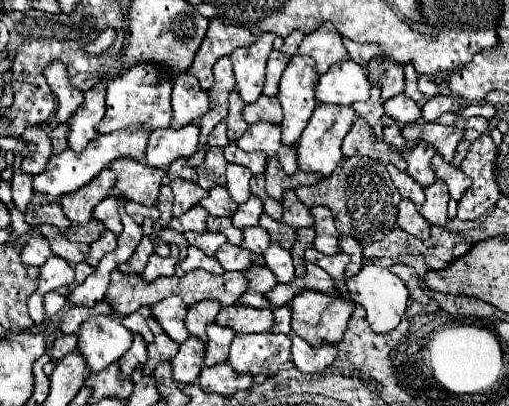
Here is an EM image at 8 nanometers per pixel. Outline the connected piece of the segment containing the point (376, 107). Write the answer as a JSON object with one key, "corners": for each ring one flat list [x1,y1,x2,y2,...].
{"corners":[[371,87,369,101,365,101,365,103,353,103,351,107,353,107,353,111,359,117,363,117,367,121,367,125,375,131,375,137,381,141,381,117,383,117,385,111,383,111,383,105,379,101,379,97,381,97,379,93,381,93,381,89]]}

